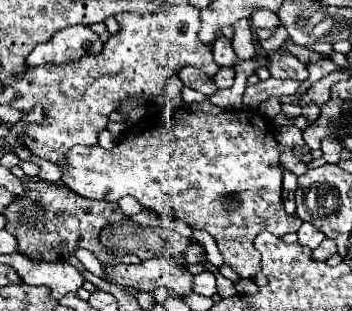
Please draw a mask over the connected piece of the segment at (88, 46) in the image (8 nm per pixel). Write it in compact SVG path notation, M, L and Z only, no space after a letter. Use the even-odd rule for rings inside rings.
M66 27L58 31L48 43L36 45L26 59L26 65L36 67L44 63L70 63L84 55L98 55L102 51L100 37L90 27Z

